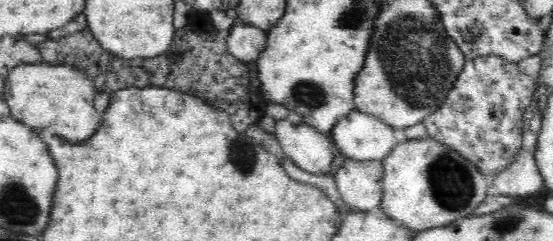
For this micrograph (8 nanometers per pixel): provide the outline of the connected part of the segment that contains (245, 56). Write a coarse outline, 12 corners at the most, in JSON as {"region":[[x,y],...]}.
{"region":[[233,17],[228,52],[252,64],[263,51],[266,32]]}

